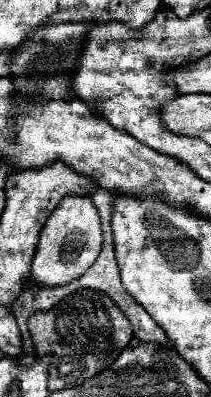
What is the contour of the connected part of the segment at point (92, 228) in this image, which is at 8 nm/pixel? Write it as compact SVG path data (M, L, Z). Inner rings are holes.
M68 195L52 211L46 225L40 231L36 255L32 259L30 283L44 285L44 287L66 285L78 279L96 261L100 249L102 249L102 229L100 229L100 217L94 203L90 201L90 197Z

